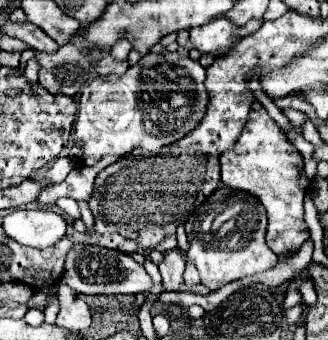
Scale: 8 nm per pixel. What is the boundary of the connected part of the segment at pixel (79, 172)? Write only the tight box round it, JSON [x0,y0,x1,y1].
[38,155,120,204]

